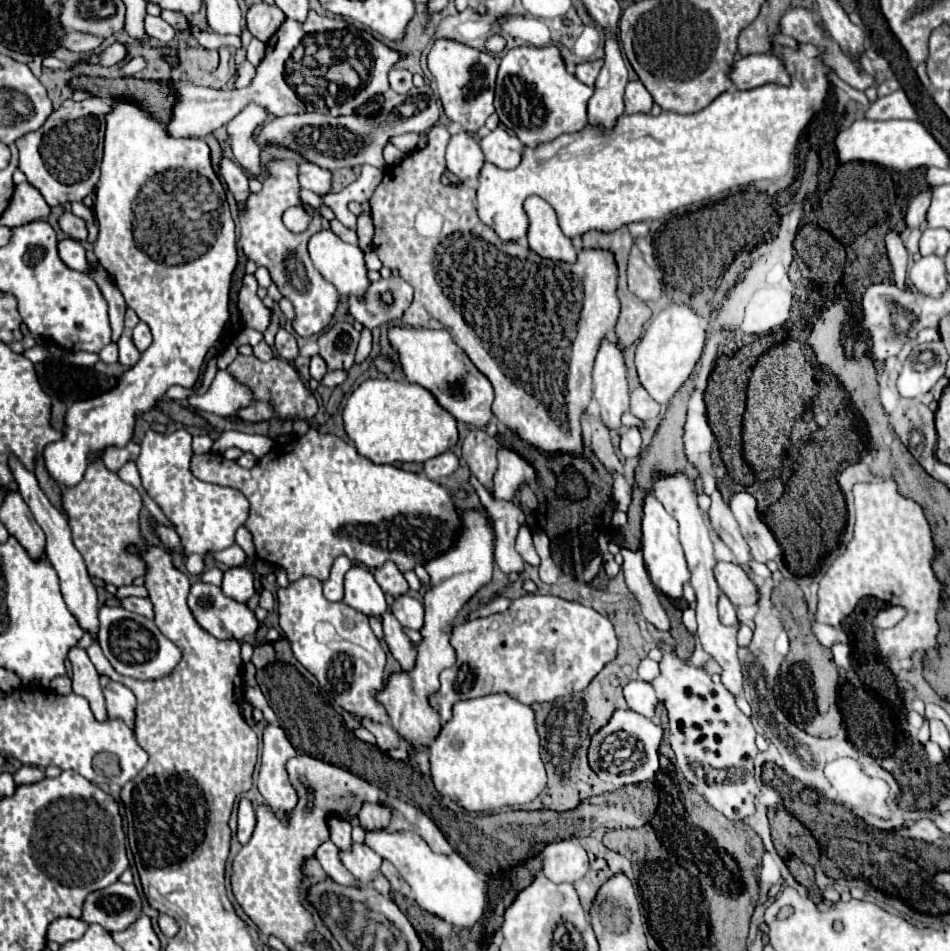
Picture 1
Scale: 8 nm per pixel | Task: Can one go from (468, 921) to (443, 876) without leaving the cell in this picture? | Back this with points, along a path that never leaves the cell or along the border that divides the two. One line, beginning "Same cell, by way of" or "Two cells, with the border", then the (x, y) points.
Same cell, by way of (451, 882)

